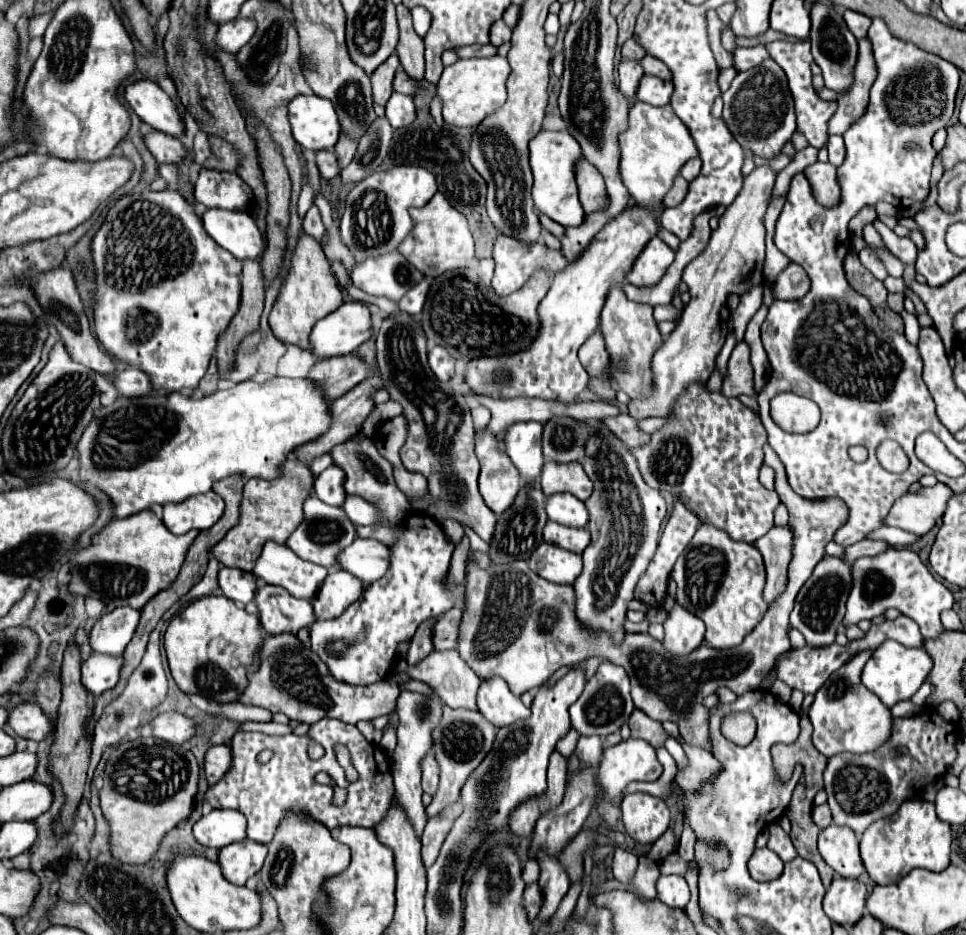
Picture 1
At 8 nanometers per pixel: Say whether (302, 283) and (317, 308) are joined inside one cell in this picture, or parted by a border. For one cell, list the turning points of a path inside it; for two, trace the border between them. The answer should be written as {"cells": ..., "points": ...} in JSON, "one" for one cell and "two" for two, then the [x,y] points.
{"cells":"one","points":[[307,296]]}

